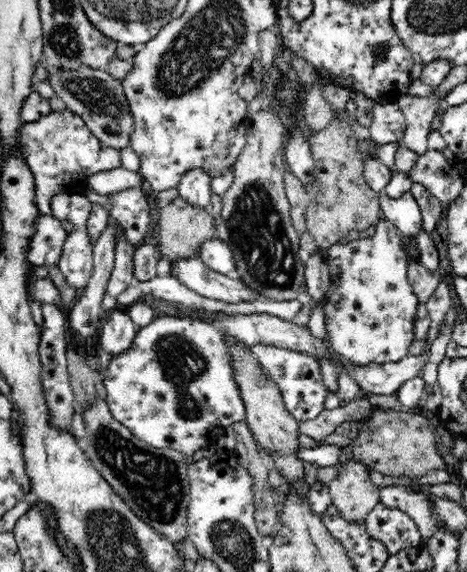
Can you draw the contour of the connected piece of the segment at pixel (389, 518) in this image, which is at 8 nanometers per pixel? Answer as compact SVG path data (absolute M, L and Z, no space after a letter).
M382 502L368 514L365 525L377 540L385 544L390 555L423 543L414 519L402 510L387 508Z

